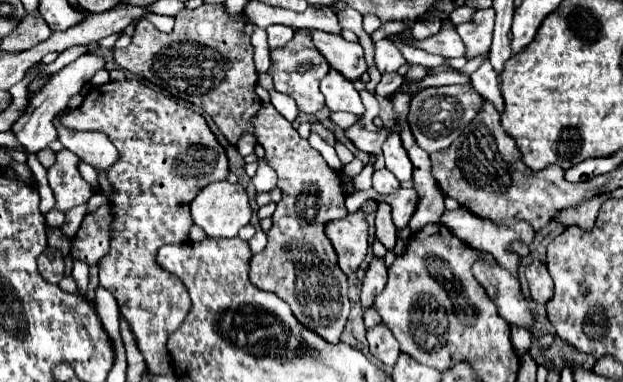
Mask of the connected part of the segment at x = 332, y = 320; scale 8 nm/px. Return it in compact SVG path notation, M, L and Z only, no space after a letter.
M263 103L261 115L255 119L255 135L259 145L265 149L265 161L275 169L277 173L277 187L281 189L283 197L277 203L277 209L271 217L273 227L267 233L267 247L251 257L251 269L249 279L255 287L263 291L271 291L277 297L281 297L293 311L295 319L311 329L313 333L321 335L327 343L339 343L339 337L343 333L347 315L349 315L349 297L347 297L347 275L337 265L337 253L329 245L329 239L325 239L325 223L333 219L341 219L347 215L345 209L345 195L341 193L341 181L339 175L327 167L325 159L319 151L315 151L307 139L301 139L299 133L293 129L289 121L285 121L277 109L271 103Z

